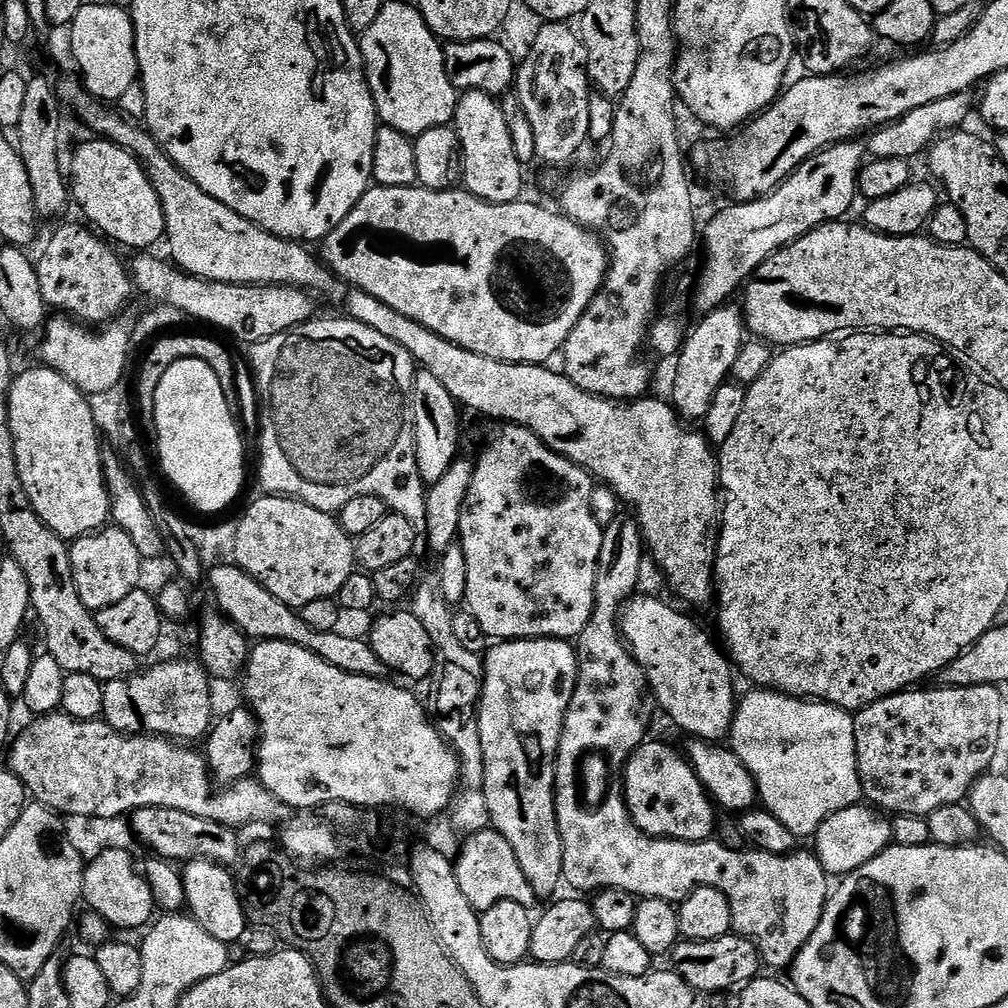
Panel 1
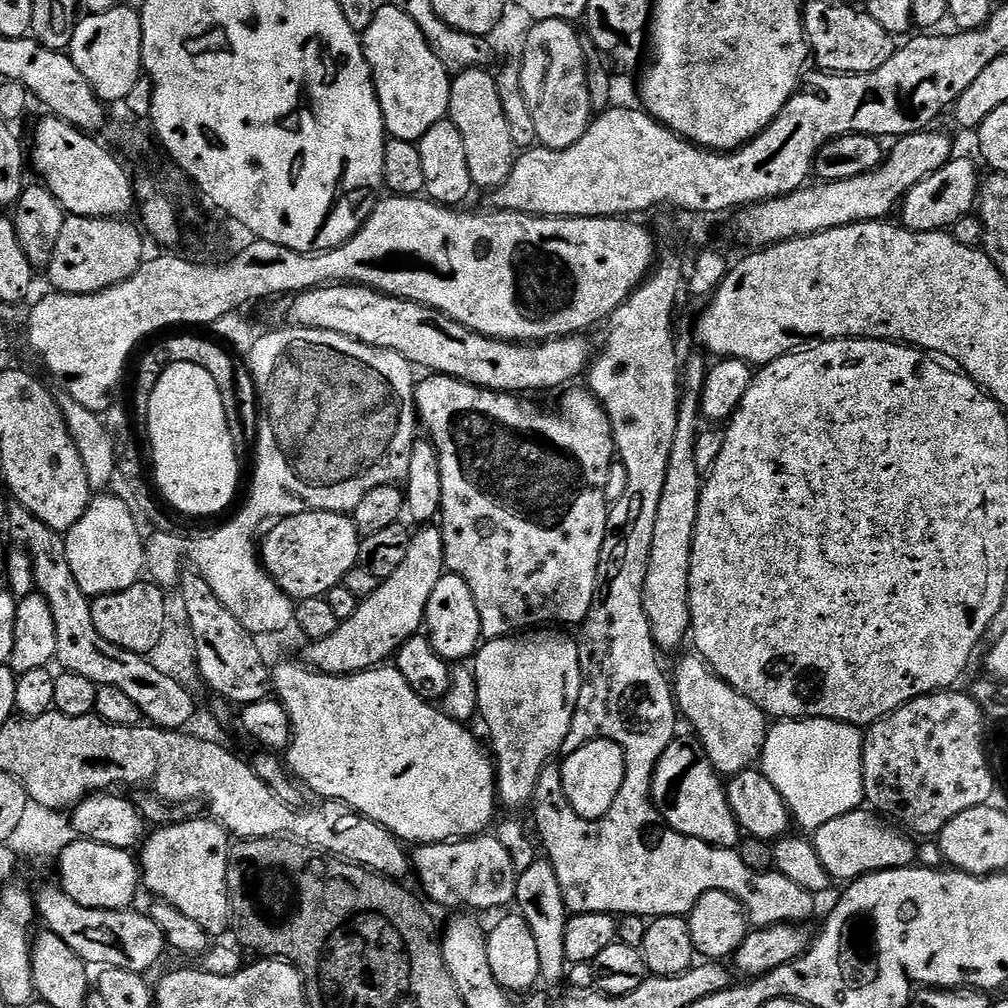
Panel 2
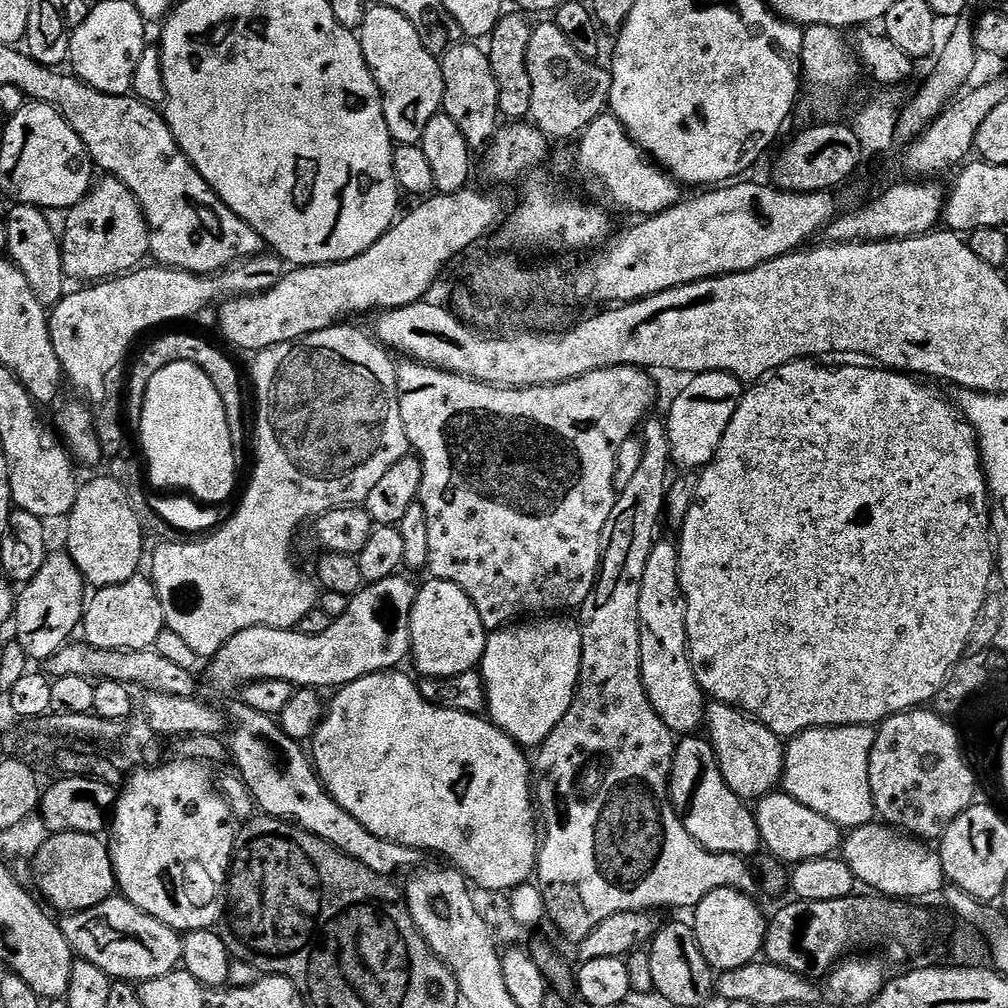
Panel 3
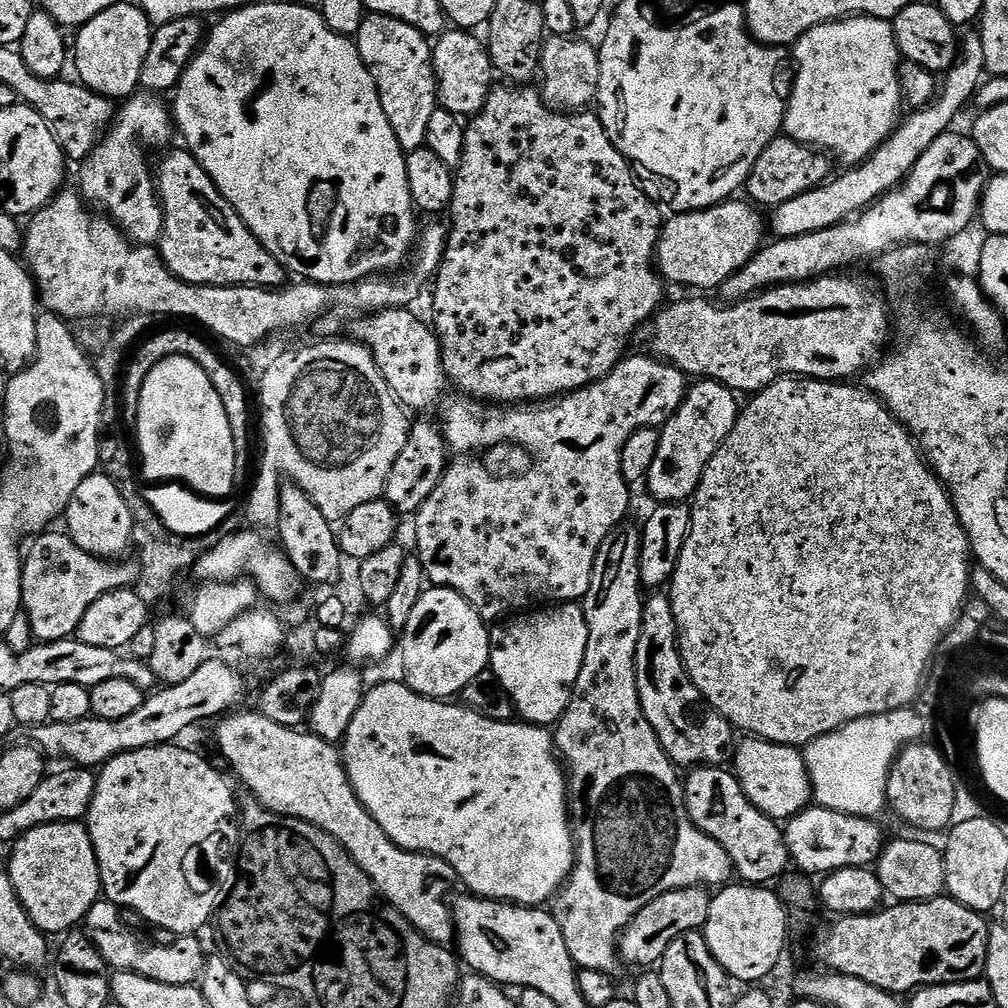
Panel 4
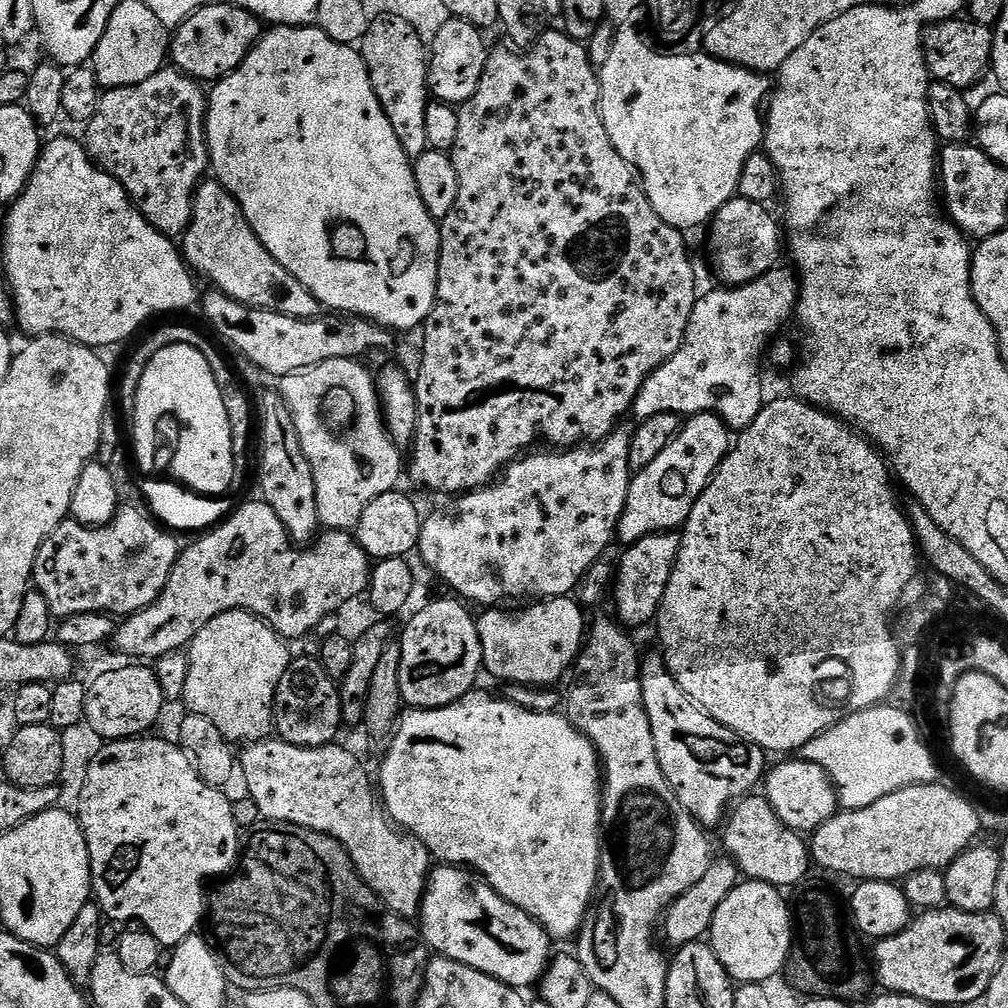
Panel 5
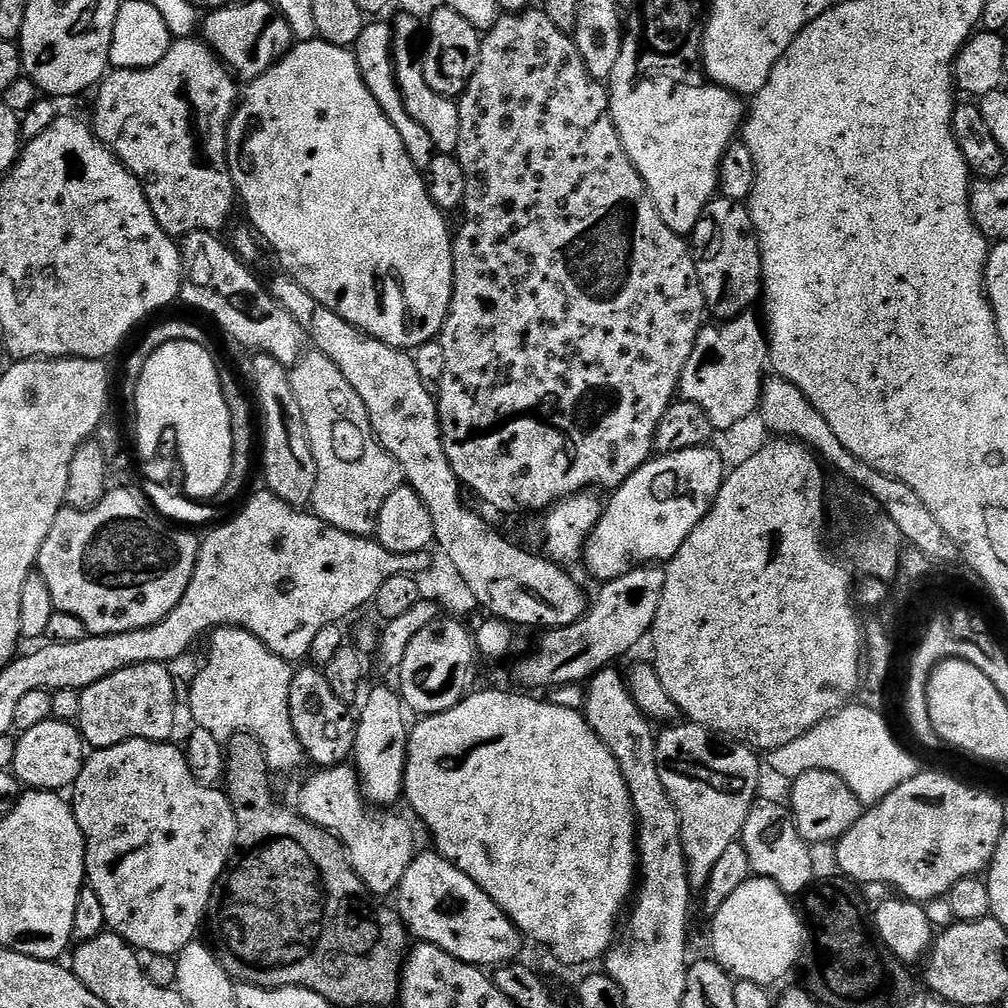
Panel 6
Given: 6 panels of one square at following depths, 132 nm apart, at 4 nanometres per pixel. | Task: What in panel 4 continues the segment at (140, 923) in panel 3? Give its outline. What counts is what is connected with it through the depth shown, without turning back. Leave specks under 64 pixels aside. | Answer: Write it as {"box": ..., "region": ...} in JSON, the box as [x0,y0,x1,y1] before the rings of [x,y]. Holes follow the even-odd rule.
{"box":[83,898,206,985],"region":[[[101,898],[96,905],[84,915],[83,931],[94,942],[98,954],[108,964],[109,969],[116,972],[137,972],[154,982],[163,984],[195,985],[200,978],[200,971],[204,968],[206,951],[200,945],[200,936],[176,936],[173,944],[152,944],[149,948],[140,948],[140,940],[120,921],[121,909],[111,904],[108,899]]]}

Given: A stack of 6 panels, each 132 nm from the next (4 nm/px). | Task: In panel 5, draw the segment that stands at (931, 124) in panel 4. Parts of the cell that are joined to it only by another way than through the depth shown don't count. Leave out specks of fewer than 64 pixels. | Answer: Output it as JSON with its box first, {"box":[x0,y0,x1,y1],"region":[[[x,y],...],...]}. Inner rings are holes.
{"box":[708,196,784,287],"region":[[[735,196],[713,216],[708,228],[710,250],[721,283],[729,287],[744,285],[779,265],[780,248],[782,252],[784,244],[782,228],[769,210],[765,204]]]}

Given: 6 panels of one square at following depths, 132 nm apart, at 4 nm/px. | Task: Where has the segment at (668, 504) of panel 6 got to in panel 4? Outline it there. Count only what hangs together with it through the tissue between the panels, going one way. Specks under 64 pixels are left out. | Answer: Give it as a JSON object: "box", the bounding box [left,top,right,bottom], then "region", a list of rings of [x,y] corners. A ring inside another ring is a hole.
{"box":[646,379,738,502],"region":[[[701,379],[684,393],[680,409],[660,428],[658,454],[654,454],[654,466],[650,466],[646,477],[653,501],[684,502],[695,496],[710,458],[714,458],[730,430],[734,430],[738,415],[736,400],[737,393],[717,380]]]}

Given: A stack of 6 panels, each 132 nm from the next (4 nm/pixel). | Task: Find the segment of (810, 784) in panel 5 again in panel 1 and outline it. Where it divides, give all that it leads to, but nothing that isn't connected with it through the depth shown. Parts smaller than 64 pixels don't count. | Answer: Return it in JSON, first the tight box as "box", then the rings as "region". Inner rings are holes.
{"box":[618,594,738,742],"region":[[[643,594],[633,596],[625,604],[618,623],[628,651],[646,674],[651,695],[659,711],[661,708],[682,731],[689,732],[687,734],[689,737],[713,742],[723,741],[723,736],[725,739],[731,733],[732,723],[736,717],[738,691],[736,692],[735,686],[732,685],[733,665],[722,651],[721,645],[715,639],[712,641],[700,629],[699,622],[691,620],[686,613],[671,608],[664,600],[655,600],[654,597],[643,596]]]}

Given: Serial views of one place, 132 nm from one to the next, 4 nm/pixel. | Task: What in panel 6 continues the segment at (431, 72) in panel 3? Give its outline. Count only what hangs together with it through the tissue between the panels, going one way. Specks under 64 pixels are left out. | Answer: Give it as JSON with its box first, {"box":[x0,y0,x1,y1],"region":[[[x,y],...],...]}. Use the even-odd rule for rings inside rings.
{"box":[354,23,438,170],"region":[[[365,23],[362,34],[358,34],[358,42],[354,46],[354,51],[358,70],[362,74],[362,82],[366,82],[370,94],[374,94],[374,102],[378,102],[378,106],[382,106],[382,114],[386,114],[386,118],[390,118],[390,126],[394,126],[394,130],[398,130],[398,138],[402,138],[402,146],[406,146],[406,154],[410,154],[410,162],[414,162],[416,168],[426,170],[438,153],[434,142],[430,142],[430,134],[426,134],[426,130],[422,130],[422,126],[418,126],[418,122],[414,122],[414,118],[410,118],[410,114],[406,114],[406,106],[402,102],[396,82],[396,67],[392,61],[391,23]]]}

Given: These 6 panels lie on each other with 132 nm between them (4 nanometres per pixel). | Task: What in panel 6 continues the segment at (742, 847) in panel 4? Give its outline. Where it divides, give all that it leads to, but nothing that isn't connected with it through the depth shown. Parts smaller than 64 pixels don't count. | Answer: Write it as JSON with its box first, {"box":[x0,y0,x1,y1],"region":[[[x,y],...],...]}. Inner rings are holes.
{"box":[739,799,813,897],"region":[[[757,799],[750,814],[746,814],[746,826],[740,832],[739,843],[744,845],[753,873],[774,882],[789,897],[799,897],[813,883],[813,849],[796,829],[791,811],[778,801]]]}

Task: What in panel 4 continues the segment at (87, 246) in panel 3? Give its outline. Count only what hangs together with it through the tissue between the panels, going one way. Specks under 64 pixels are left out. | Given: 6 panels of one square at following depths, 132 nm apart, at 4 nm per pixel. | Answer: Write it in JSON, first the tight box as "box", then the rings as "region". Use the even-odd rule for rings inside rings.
{"box":[78,91,174,245],"region":[[[137,91],[115,109],[114,119],[97,140],[92,153],[79,161],[78,191],[93,209],[99,210],[112,223],[124,229],[125,236],[137,244],[155,245],[162,234],[164,211],[156,193],[153,165],[148,165],[148,152],[155,144],[164,144],[174,136],[174,117],[159,95]]]}

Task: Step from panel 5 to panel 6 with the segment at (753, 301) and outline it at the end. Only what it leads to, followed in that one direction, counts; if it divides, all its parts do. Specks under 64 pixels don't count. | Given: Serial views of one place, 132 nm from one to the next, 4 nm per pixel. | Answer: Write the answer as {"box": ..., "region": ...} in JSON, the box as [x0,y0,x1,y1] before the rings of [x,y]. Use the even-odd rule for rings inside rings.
{"box":[678,314,770,429],"region":[[[752,314],[736,316],[723,322],[708,322],[701,328],[694,342],[694,350],[686,362],[686,370],[682,370],[682,378],[678,389],[683,399],[694,402],[706,410],[713,429],[732,428],[734,422],[745,422],[748,415],[755,413],[760,407],[760,395],[766,379],[766,371],[770,364],[768,354],[768,333],[765,325],[752,317]]]}

